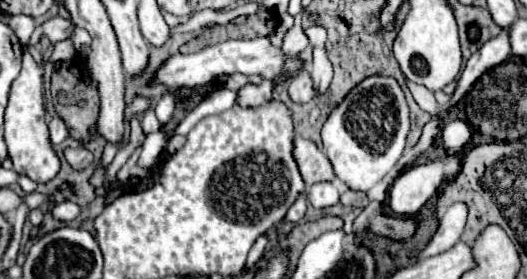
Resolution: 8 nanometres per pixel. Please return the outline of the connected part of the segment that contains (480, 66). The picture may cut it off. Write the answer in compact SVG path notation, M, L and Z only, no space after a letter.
M505 27L497 37L487 41L477 53L471 55L471 59L467 61L465 71L461 73L461 79L457 83L457 89L455 89L453 99L449 101L449 105L455 105L485 71L489 71L491 67L497 67L499 63L505 63L511 57L509 31L511 31L511 27Z

